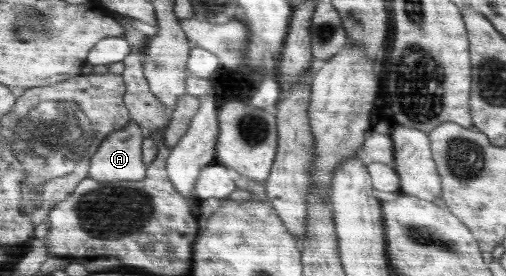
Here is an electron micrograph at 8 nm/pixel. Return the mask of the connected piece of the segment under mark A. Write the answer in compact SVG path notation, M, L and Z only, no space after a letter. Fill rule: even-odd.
M130 121L121 130L109 133L92 158L89 178L99 182L141 181L145 178L145 162L141 161L141 129L137 123Z

